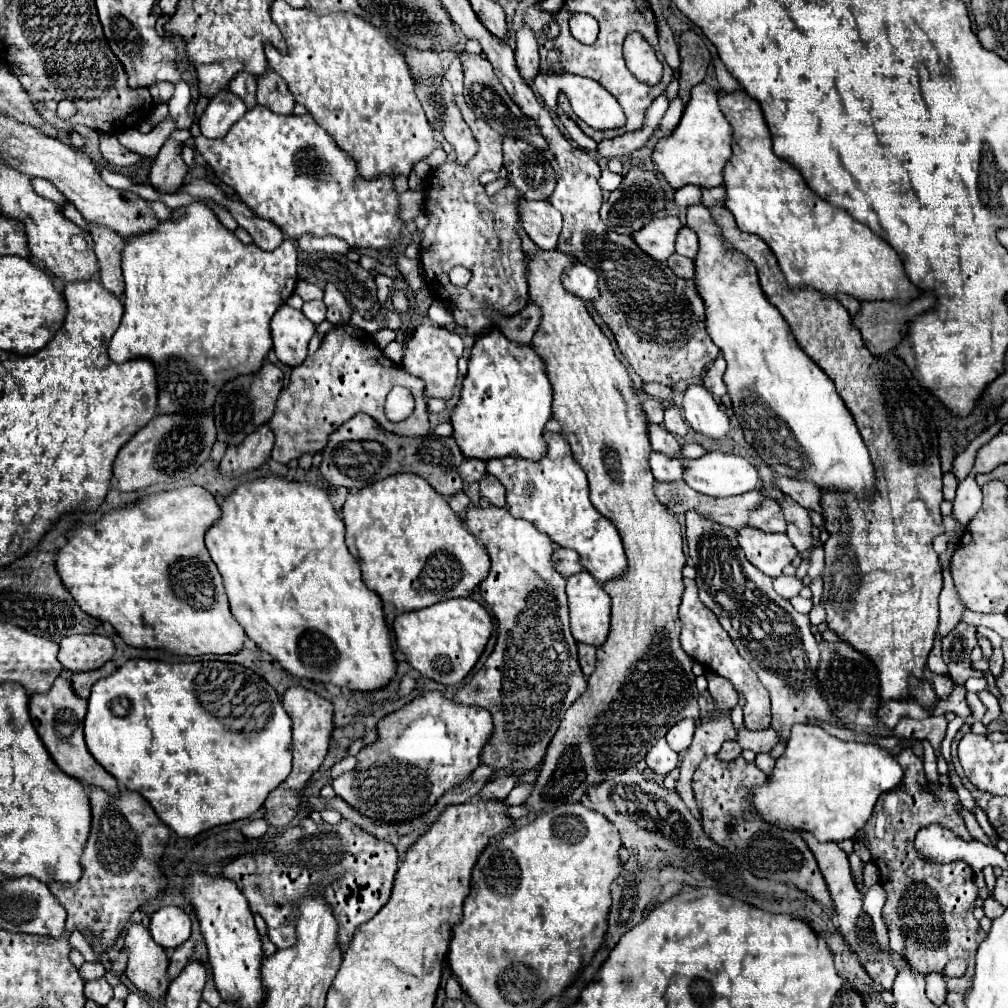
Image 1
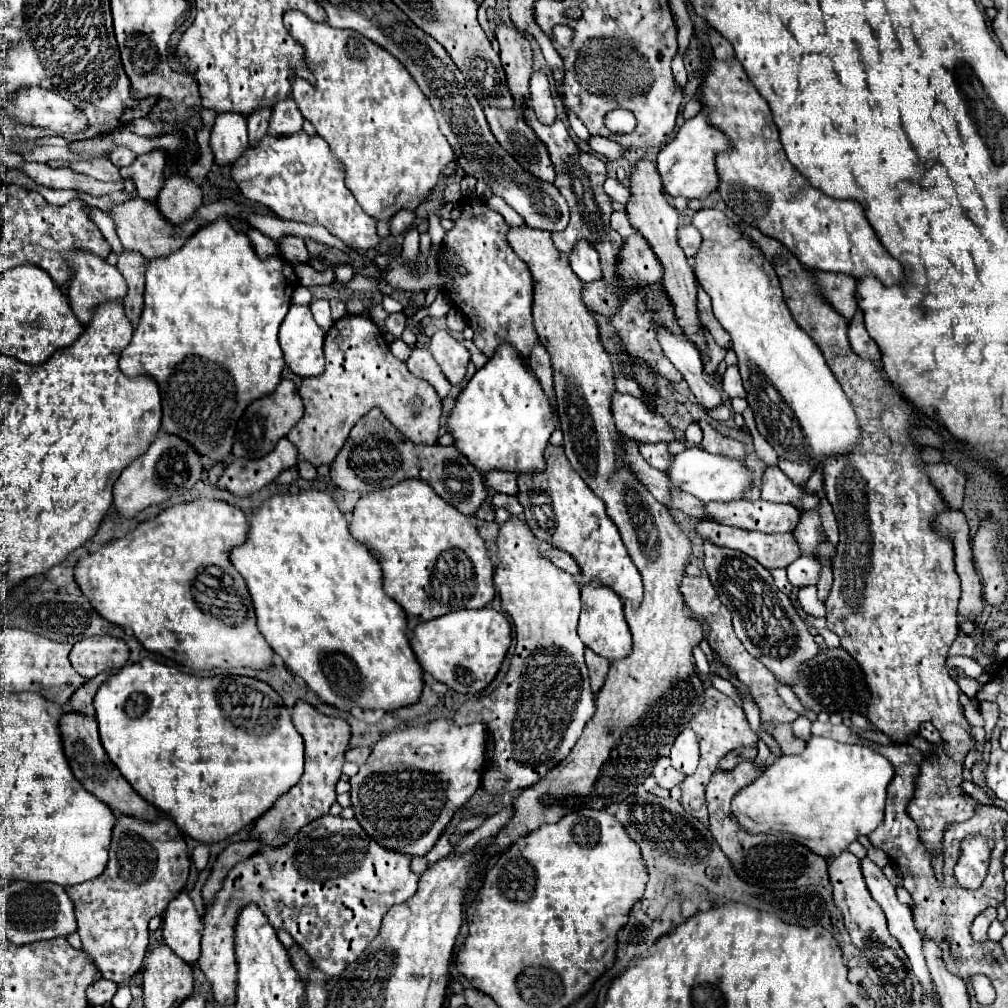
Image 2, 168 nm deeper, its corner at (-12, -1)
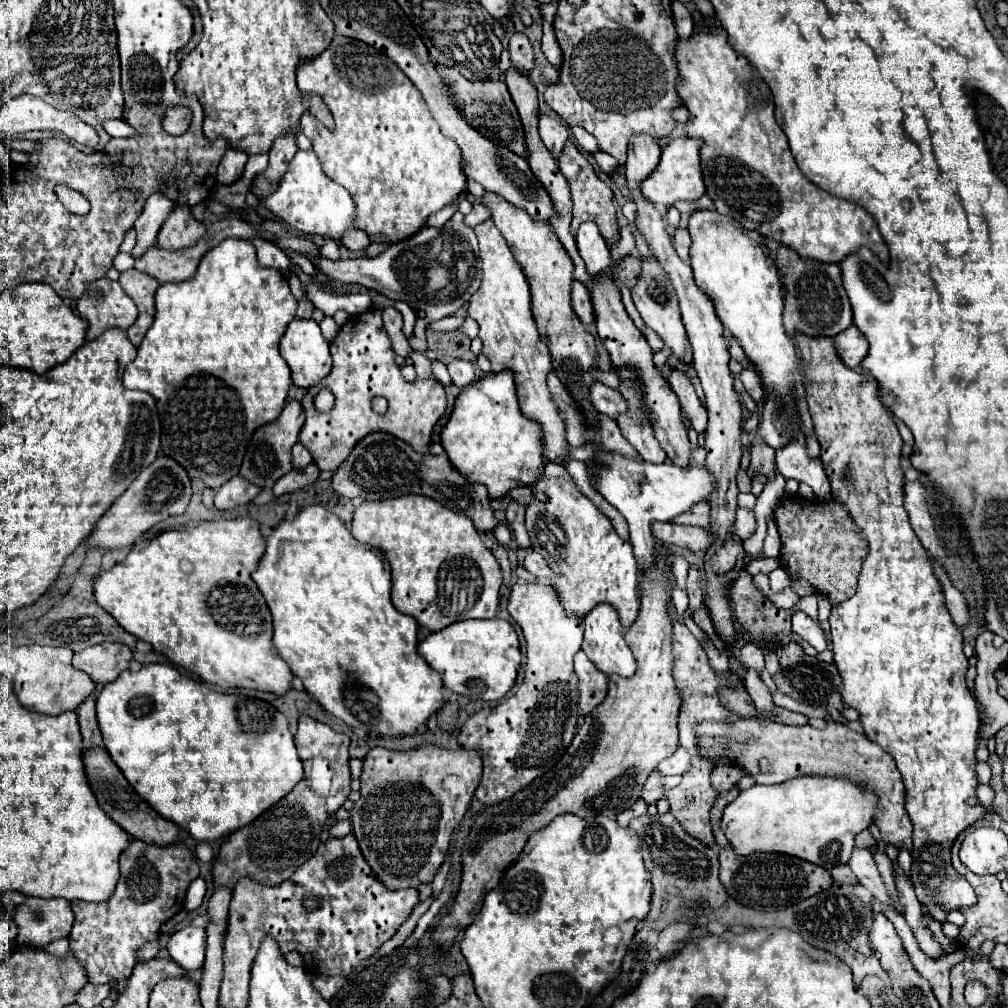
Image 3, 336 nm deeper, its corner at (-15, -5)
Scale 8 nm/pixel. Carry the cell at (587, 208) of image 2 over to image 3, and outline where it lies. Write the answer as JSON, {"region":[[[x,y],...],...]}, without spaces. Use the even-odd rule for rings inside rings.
{"region":[[[567,141],[567,149],[563,149],[563,157],[557,159],[559,161],[559,169],[565,175],[569,187],[571,187],[571,195],[573,195],[573,223],[571,223],[571,233],[575,235],[575,231],[579,229],[581,223],[585,221],[593,221],[597,223],[597,227],[601,229],[605,241],[611,245],[613,243],[613,235],[617,233],[617,217],[615,217],[615,205],[613,205],[613,191],[609,189],[609,185],[605,185],[593,171],[593,165],[577,151],[577,147]]]}

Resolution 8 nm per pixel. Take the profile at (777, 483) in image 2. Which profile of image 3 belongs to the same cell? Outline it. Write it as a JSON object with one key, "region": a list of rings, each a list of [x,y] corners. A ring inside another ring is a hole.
{"region":[[[753,443],[751,447],[751,469],[759,471],[765,477],[775,475],[775,449],[767,443]]]}

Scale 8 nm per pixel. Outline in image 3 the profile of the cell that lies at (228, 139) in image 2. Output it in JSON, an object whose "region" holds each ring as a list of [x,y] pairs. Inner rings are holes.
{"region":[[[229,147],[217,167],[217,183],[231,185],[231,183],[239,181],[239,177],[243,175],[245,163],[247,163],[247,155],[243,155],[243,151],[235,151]]]}

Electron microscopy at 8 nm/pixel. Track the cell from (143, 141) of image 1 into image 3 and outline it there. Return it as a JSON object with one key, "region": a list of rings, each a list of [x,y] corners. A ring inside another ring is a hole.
{"region":[[[153,193],[147,199],[143,213],[135,221],[137,245],[131,251],[133,259],[143,257],[147,253],[147,249],[151,247],[151,243],[155,243],[157,233],[159,233],[163,221],[169,217],[171,211],[173,211],[173,201],[167,199],[167,197],[163,197],[161,193]]]}

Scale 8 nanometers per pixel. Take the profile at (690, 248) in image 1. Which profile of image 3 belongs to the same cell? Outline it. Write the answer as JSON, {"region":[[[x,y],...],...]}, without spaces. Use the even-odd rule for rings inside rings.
{"region":[[[675,229],[675,233],[673,233],[673,245],[675,245],[677,255],[679,255],[683,261],[689,261],[691,237],[689,237],[689,231],[687,231],[687,229]]]}

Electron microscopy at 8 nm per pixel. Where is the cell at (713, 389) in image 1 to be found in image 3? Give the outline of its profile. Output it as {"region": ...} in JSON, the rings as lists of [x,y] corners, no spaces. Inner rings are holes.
{"region":[[[751,367],[743,369],[743,373],[739,375],[739,379],[743,381],[747,393],[749,393],[755,401],[759,401],[759,399],[763,397],[763,391],[765,391],[765,389],[763,389],[763,381],[761,381],[761,377],[757,375],[755,369],[751,369]]]}

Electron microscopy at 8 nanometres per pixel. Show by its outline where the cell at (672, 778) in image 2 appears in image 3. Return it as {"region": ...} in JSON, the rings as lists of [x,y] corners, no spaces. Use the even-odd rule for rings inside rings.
{"region":[[[653,771],[649,777],[647,777],[647,781],[645,781],[645,785],[643,785],[643,791],[641,791],[641,799],[645,801],[645,805],[657,805],[657,801],[663,797],[663,785],[661,785],[661,775],[657,773],[657,771]]]}

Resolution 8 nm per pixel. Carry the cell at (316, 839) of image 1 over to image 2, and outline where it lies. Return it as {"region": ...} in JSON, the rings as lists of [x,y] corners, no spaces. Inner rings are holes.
{"region":[[[324,815],[306,827],[302,827],[302,833],[296,833],[286,845],[276,849],[262,849],[254,855],[250,855],[246,861],[236,863],[226,879],[222,881],[222,887],[216,891],[214,899],[208,903],[204,911],[204,933],[202,933],[202,953],[198,959],[200,967],[212,967],[212,989],[218,993],[218,1003],[232,1005],[236,999],[236,955],[232,949],[232,925],[236,919],[236,913],[240,909],[254,901],[258,903],[260,911],[270,919],[270,925],[280,931],[288,931],[296,945],[300,945],[310,959],[324,969],[330,977],[340,977],[342,971],[354,963],[364,949],[374,941],[382,915],[398,903],[408,901],[418,889],[418,875],[410,869],[410,857],[392,849],[386,849],[372,841],[368,833],[360,827],[356,819],[342,819]]]}

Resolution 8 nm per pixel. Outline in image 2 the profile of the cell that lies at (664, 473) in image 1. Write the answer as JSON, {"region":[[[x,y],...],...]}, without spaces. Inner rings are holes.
{"region":[[[640,443],[640,455],[656,469],[660,471],[668,471],[670,463],[674,461],[674,455],[668,451],[666,443],[660,445],[648,445],[648,443]]]}

